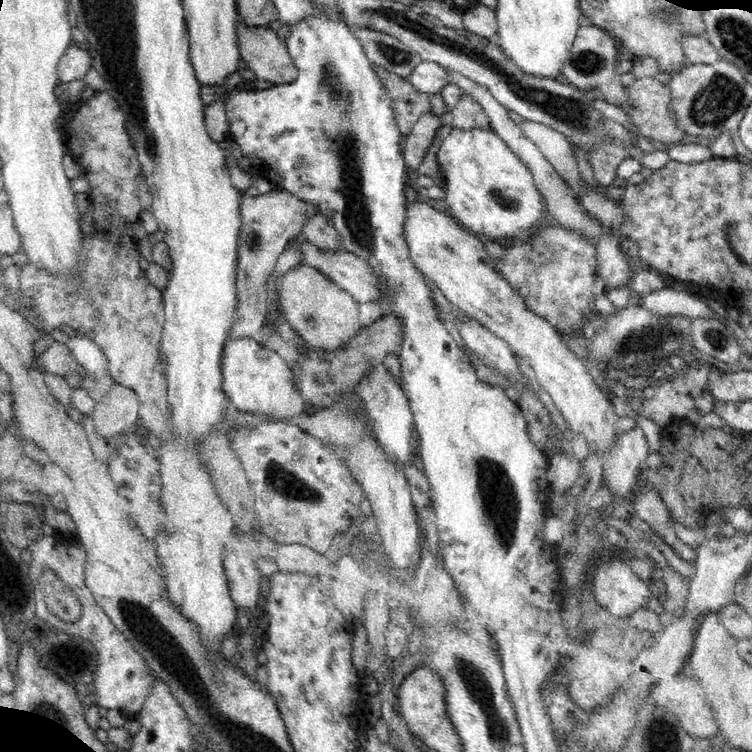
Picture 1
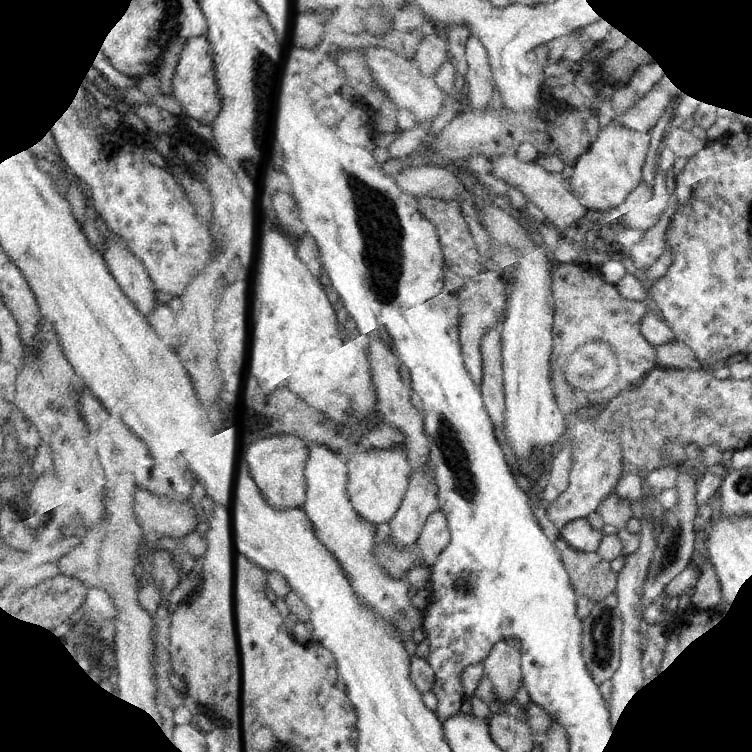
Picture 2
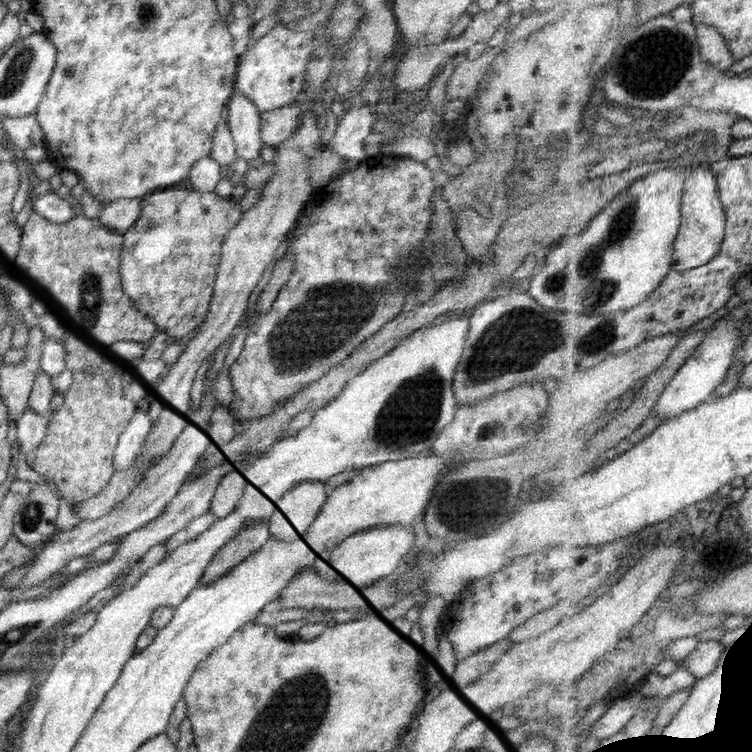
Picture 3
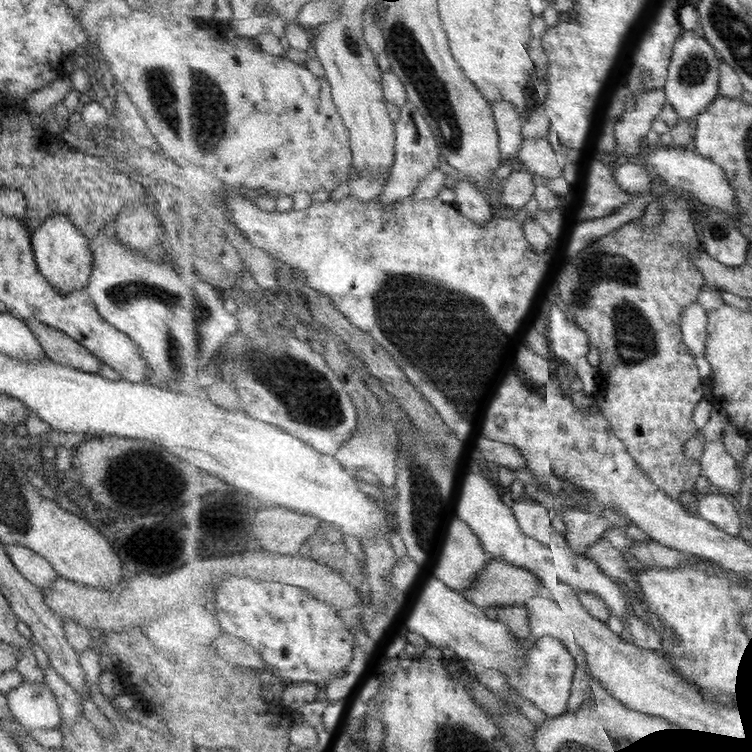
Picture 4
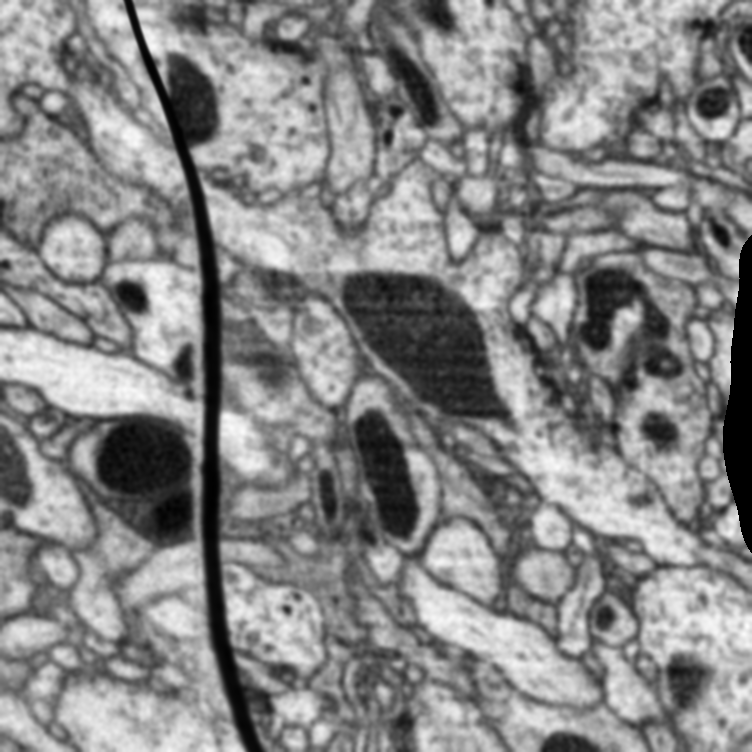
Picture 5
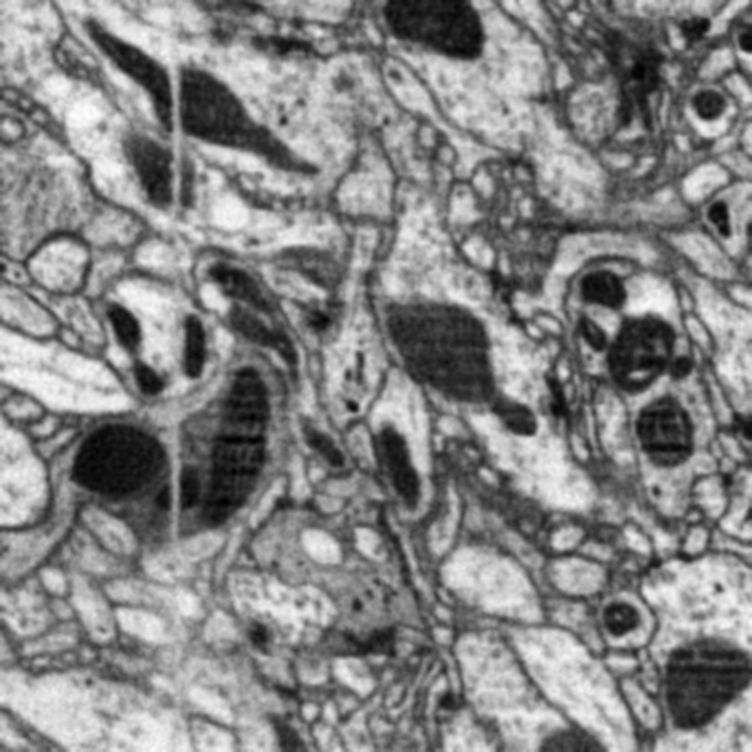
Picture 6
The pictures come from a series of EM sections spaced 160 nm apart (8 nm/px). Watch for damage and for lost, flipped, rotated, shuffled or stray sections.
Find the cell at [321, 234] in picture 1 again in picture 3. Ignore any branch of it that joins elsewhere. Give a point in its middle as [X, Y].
[229, 489]

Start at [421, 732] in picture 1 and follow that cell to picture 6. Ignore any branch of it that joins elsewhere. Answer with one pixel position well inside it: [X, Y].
[58, 266]

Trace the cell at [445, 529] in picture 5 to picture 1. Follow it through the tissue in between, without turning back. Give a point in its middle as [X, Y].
[324, 315]

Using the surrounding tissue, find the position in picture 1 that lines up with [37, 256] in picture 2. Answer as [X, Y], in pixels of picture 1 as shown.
[194, 688]

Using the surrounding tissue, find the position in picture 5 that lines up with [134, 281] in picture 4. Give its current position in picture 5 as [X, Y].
[144, 263]

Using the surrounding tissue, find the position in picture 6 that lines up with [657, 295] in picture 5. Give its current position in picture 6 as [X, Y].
[662, 294]

